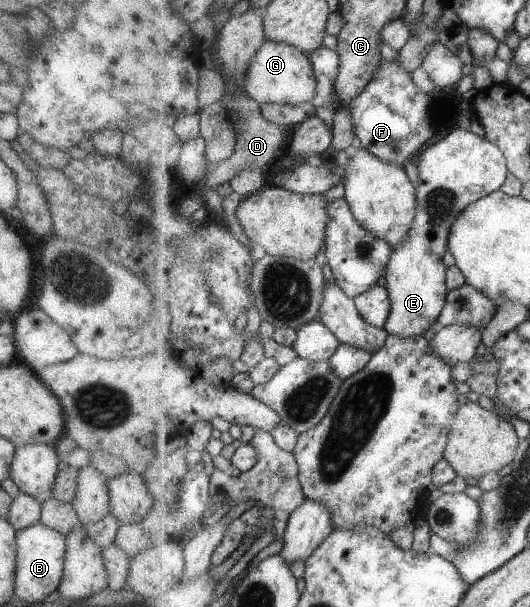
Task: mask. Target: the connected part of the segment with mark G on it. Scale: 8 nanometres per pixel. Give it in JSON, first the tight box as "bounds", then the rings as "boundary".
{"bounds":[243,39,318,105],"boundary":[[[266,39],[247,72],[243,88],[250,97],[261,104],[300,105],[313,100],[318,91],[318,80],[313,72],[310,54],[287,43]]]}

